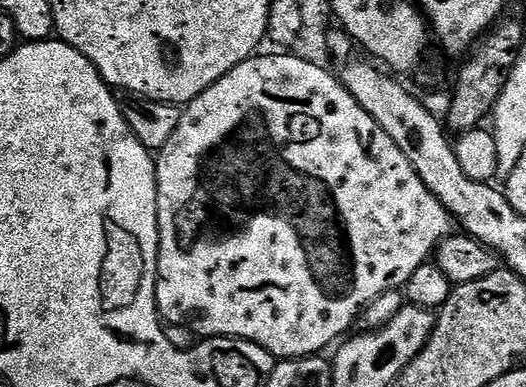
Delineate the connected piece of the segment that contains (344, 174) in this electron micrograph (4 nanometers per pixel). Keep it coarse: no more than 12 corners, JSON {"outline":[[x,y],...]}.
{"outline":[[257,53],[155,155],[156,308],[277,360],[450,215],[333,71]]}

